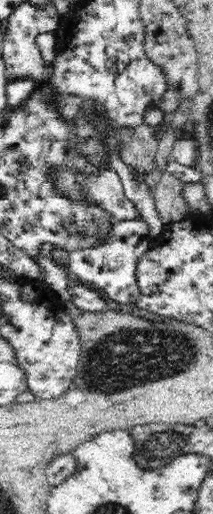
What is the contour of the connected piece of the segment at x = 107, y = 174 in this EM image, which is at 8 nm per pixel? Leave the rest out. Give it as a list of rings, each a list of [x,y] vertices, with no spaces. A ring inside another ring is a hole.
[[[47,164],[45,170],[45,179],[51,183],[53,192],[59,194],[59,197],[71,201],[89,201],[106,211],[115,221],[144,221],[141,212],[133,205],[133,201],[124,195],[124,188],[121,179],[110,168],[83,166],[61,166],[60,164]]]

